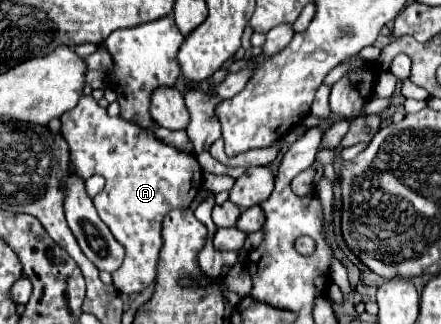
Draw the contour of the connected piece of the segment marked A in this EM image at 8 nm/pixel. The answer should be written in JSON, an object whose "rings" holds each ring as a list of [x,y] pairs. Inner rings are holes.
{"rings":[[[87,95],[79,99],[77,107],[73,107],[61,117],[61,123],[63,123],[61,135],[69,143],[71,165],[75,173],[81,175],[83,179],[91,175],[105,177],[105,187],[99,195],[93,197],[93,205],[101,221],[111,229],[113,237],[125,247],[125,261],[121,269],[113,273],[113,283],[125,295],[141,293],[149,283],[155,281],[155,275],[157,275],[157,259],[159,259],[159,249],[163,245],[161,223],[169,211],[188,208],[195,199],[195,195],[201,191],[203,187],[201,165],[197,163],[197,157],[193,153],[183,153],[183,151],[179,153],[179,149],[159,141],[151,131],[141,129],[133,123],[127,123],[121,117],[109,117],[107,111],[99,107],[93,97],[87,97]]]}

